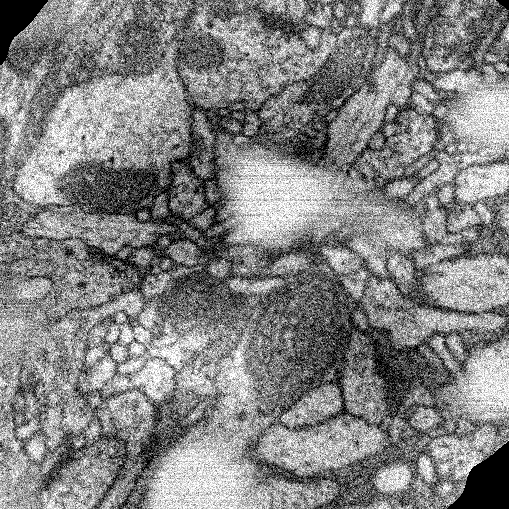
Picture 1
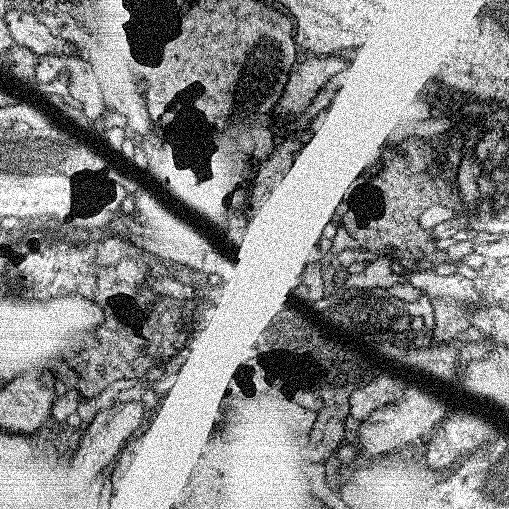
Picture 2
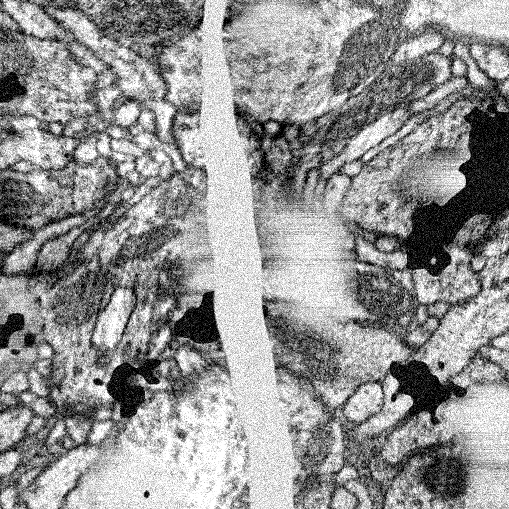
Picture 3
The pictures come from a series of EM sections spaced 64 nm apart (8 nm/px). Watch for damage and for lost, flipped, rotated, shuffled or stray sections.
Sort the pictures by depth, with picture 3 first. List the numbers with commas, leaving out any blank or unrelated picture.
3, 2, 1

